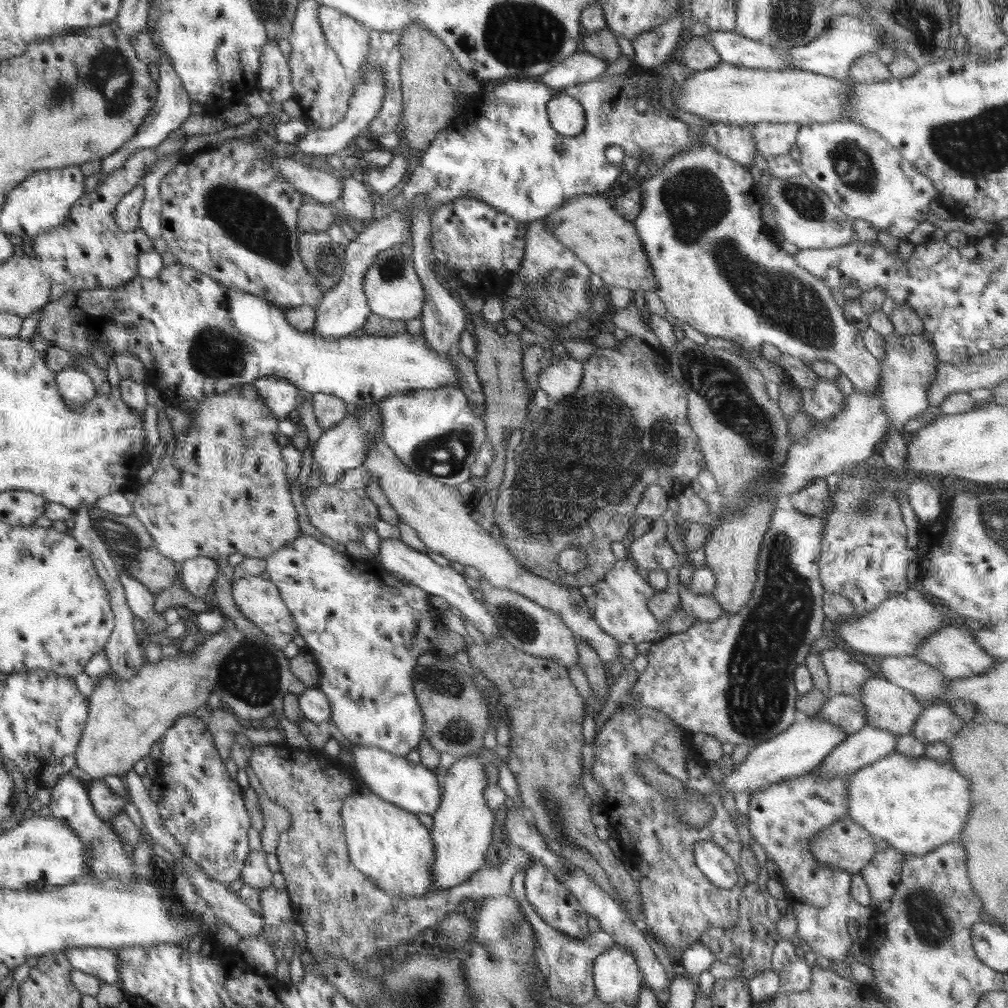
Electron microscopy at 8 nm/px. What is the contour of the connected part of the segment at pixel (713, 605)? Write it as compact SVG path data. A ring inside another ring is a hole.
M680 582L679 602L681 608L695 618L696 623L712 622L723 614L722 607L711 592L696 594Z

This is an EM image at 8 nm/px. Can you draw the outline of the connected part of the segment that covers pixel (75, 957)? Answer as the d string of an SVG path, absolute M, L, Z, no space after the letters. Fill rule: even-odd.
M72 947L63 953L74 970L81 970L108 984L119 982L120 959L115 949L100 947Z

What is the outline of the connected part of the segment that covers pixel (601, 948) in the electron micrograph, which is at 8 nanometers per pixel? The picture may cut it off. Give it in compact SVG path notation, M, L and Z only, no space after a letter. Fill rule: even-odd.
M520 869L512 879L511 894L519 902L521 911L525 919L530 923L538 939L541 959L549 968L546 978L546 985L551 992L552 998L580 1006L594 1000L596 987L593 983L594 960L600 956L607 948L615 945L613 936L600 929L598 932L591 933L585 938L572 938L559 933L555 928L546 924L540 915L533 909L525 895L525 871Z

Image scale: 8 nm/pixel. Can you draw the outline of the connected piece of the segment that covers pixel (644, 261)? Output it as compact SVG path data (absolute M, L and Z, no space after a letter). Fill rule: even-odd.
M586 195L572 196L566 204L562 204L558 210L550 212L544 220L544 227L550 229L550 233L564 245L570 249L582 263L591 271L593 277L599 278L604 284L612 284L618 288L628 288L630 290L646 290L655 291L657 287L654 281L654 273L652 273L652 265L650 259L642 247L640 237L636 235L636 227L634 222L628 222L619 216L617 210L611 206L611 202L607 200L606 195Z

